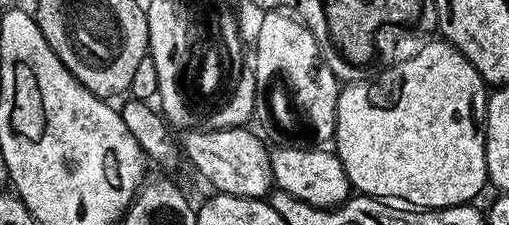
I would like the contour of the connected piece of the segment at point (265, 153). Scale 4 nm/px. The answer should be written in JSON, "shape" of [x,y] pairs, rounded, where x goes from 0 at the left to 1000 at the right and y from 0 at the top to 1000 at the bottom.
{"shape":[[[405,564],[405,587],[371,587],[352,622],[352,658],[379,747],[432,867],[511,889],[538,849],[528,658],[487,564]]]}

